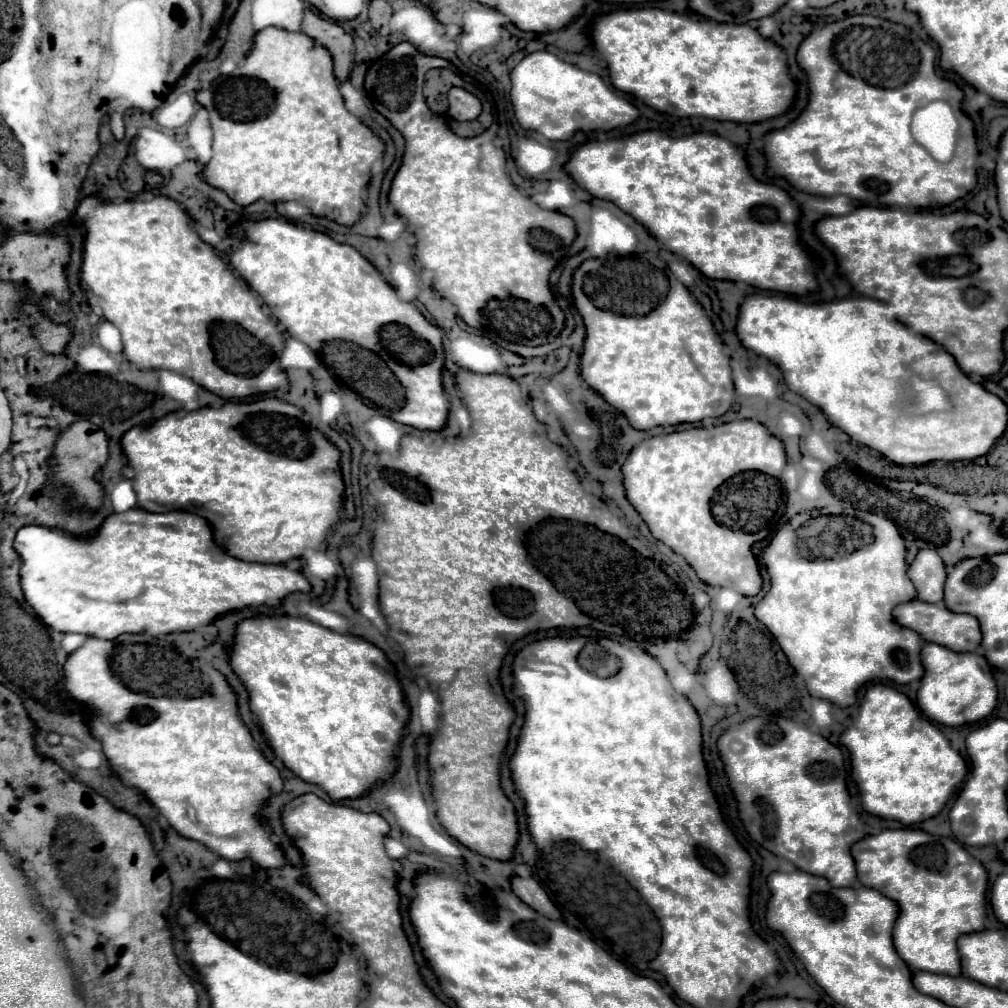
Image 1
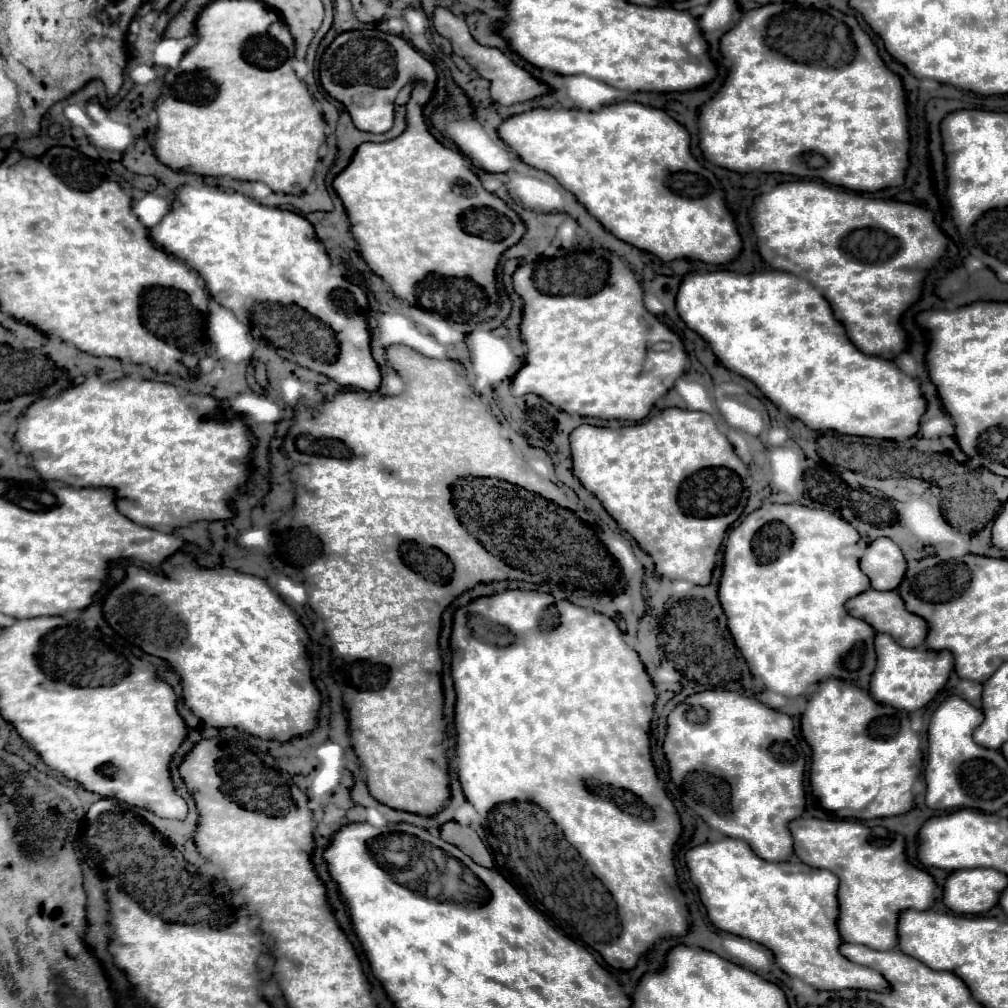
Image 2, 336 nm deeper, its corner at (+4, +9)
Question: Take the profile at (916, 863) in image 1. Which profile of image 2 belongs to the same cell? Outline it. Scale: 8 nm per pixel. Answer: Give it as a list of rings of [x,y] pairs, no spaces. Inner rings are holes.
[[[796,818],[788,824],[794,840],[794,856],[812,868],[824,868],[838,876],[838,906],[840,914],[836,926],[840,938],[850,944],[862,944],[872,950],[892,950],[896,948],[896,920],[898,912],[904,908],[926,910],[934,902],[934,880],[926,870],[912,866],[904,854],[904,838],[892,834],[882,826],[866,828],[856,820],[818,820],[818,818]]]

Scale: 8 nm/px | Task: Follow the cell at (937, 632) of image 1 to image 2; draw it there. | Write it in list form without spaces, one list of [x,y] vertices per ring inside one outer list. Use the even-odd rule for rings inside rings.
[[[866,590],[866,592],[858,594],[856,598],[850,598],[844,608],[848,610],[850,616],[868,622],[876,632],[884,632],[884,634],[892,636],[894,642],[900,644],[900,646],[904,646],[904,648],[918,648],[918,646],[924,644],[924,638],[926,638],[926,632],[928,632],[926,622],[924,622],[920,616],[910,614],[910,612],[904,608],[902,598],[900,598],[896,592]]]

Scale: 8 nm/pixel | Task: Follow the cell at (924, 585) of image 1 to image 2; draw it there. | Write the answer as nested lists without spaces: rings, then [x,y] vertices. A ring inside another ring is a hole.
[[[878,538],[860,556],[860,568],[870,578],[870,588],[894,590],[906,572],[906,560],[892,540]]]

